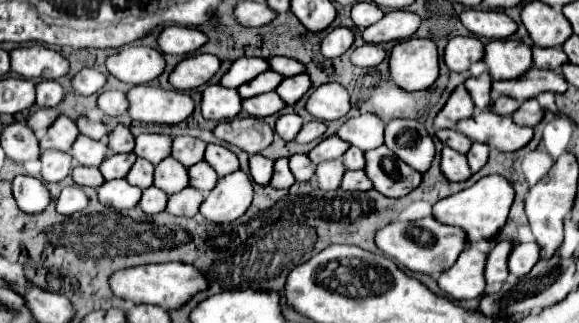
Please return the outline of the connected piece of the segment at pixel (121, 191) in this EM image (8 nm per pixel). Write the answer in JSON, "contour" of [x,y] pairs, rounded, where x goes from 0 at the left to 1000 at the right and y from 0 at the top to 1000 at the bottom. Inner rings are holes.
{"contour":[[[200,554],[200,560],[180,560],[169,585],[169,622],[183,641],[197,647],[225,647],[238,628],[242,616],[242,585],[228,579],[218,554]]]}

